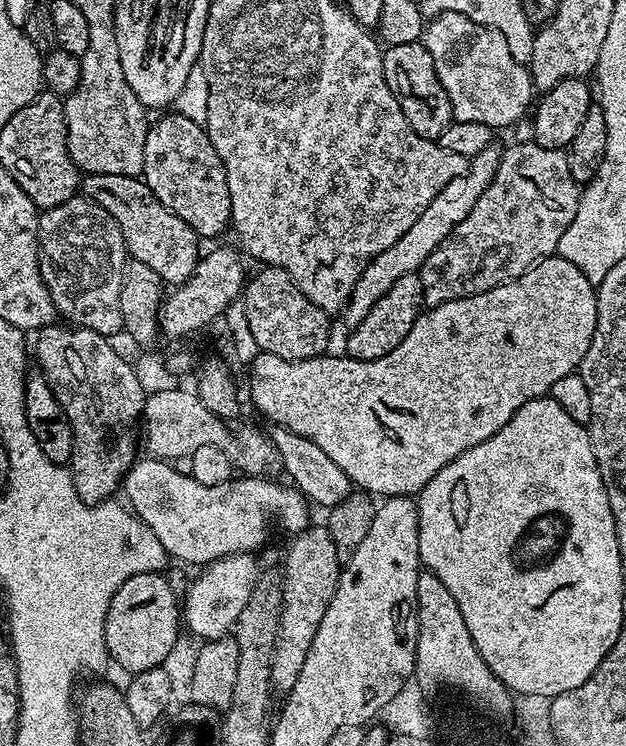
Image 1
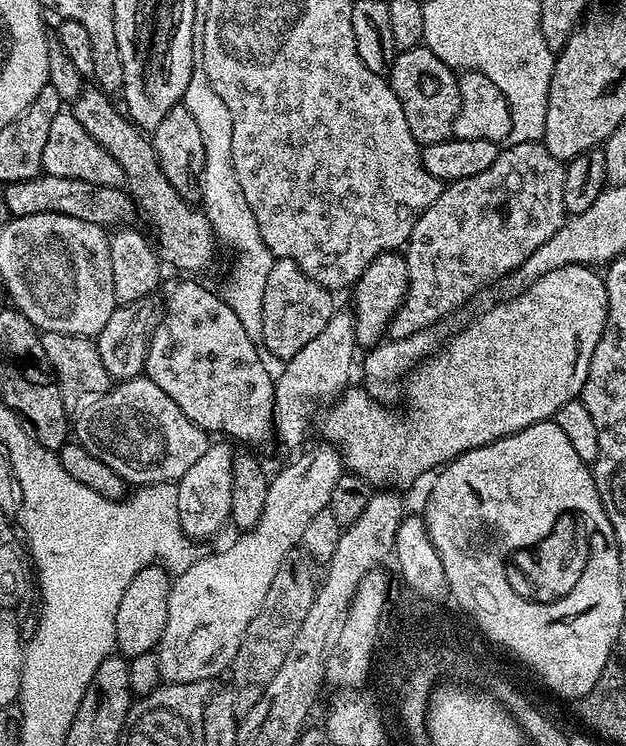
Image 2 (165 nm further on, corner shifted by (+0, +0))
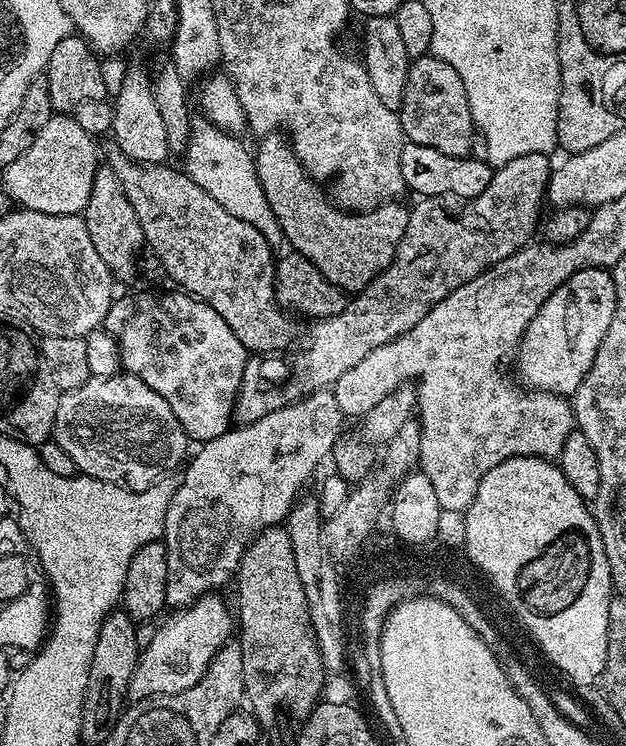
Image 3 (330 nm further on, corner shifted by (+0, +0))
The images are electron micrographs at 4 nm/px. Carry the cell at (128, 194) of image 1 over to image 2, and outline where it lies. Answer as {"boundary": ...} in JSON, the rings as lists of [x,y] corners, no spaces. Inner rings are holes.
{"boundary":[[[41,174],[13,184],[3,185],[3,204],[8,207],[9,217],[29,216],[57,212],[70,218],[82,218],[82,222],[94,222],[101,226],[128,226],[133,223],[134,201],[123,187],[111,188],[74,180]]]}

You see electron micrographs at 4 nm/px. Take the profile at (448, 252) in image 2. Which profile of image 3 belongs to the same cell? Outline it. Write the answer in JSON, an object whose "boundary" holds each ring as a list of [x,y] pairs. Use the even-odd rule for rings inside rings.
{"boundary":[[[522,154],[522,158],[506,162],[506,166],[493,171],[490,186],[469,200],[457,196],[417,199],[417,204],[411,205],[406,234],[402,234],[392,265],[382,270],[382,274],[361,292],[355,293],[342,314],[317,320],[311,325],[308,341],[291,353],[292,365],[281,388],[272,388],[271,355],[260,354],[249,359],[236,395],[235,419],[241,425],[258,422],[266,418],[266,414],[282,410],[282,406],[331,389],[338,378],[342,378],[346,370],[358,366],[370,350],[418,326],[446,294],[454,294],[458,286],[466,286],[466,282],[478,278],[487,268],[525,247],[533,239],[532,231],[535,228],[537,231],[540,207],[546,204],[550,175],[548,159],[545,154]]]}

